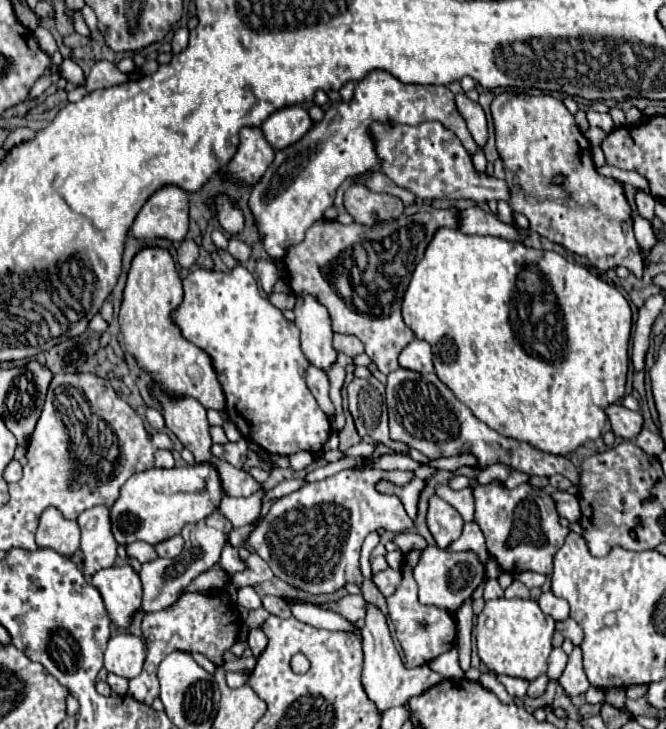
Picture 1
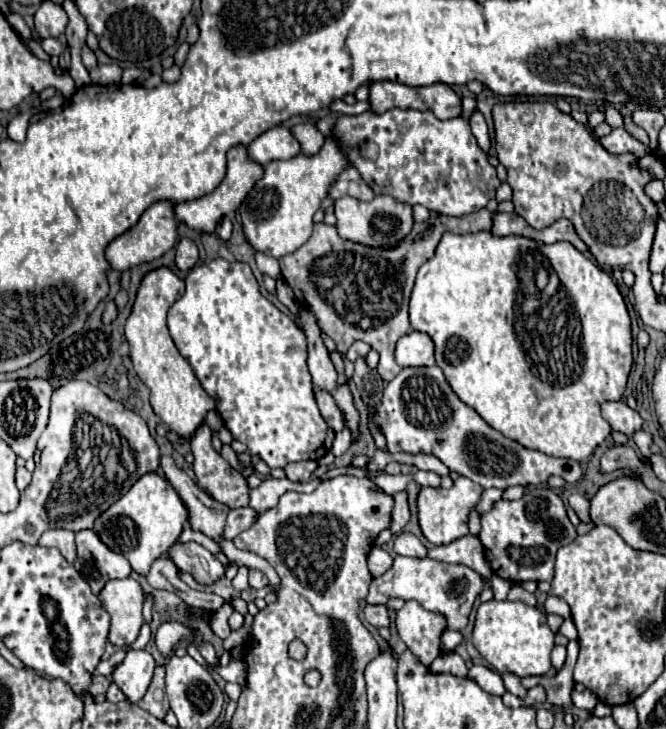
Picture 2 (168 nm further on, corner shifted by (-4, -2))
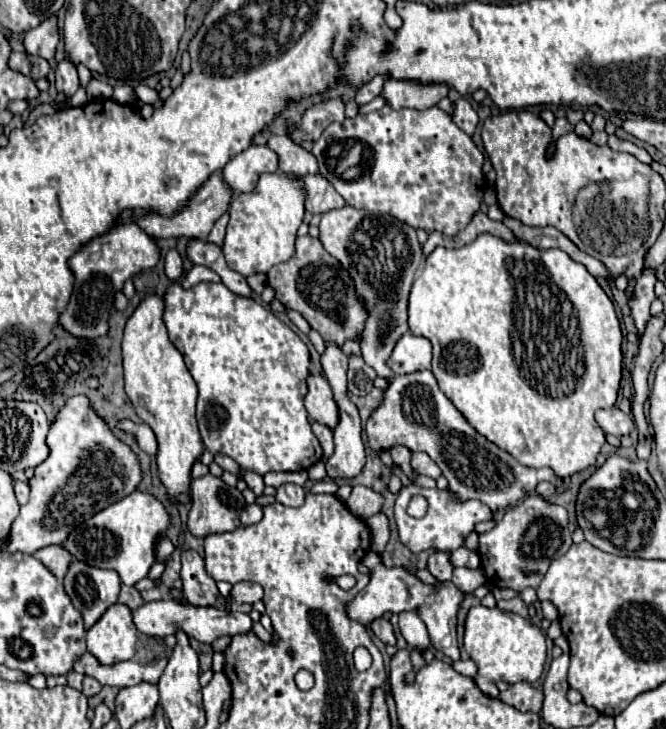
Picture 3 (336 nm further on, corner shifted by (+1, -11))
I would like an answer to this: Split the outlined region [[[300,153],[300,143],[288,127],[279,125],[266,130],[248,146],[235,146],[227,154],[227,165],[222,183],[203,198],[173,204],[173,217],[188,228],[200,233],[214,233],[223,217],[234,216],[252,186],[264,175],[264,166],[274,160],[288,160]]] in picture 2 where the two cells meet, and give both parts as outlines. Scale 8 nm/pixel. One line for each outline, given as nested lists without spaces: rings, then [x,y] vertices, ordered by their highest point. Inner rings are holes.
[[[279,125],[266,130],[246,146],[248,158],[266,166],[274,160],[288,160],[300,153],[300,143],[288,127]]]
[[[235,146],[227,154],[227,165],[225,166],[225,176],[222,183],[211,194],[206,194],[203,198],[173,204],[173,217],[176,221],[186,224],[188,228],[200,233],[214,233],[219,221],[223,217],[234,216],[239,211],[241,202],[252,189],[252,186],[264,175],[264,166],[256,164],[248,158],[246,146]]]

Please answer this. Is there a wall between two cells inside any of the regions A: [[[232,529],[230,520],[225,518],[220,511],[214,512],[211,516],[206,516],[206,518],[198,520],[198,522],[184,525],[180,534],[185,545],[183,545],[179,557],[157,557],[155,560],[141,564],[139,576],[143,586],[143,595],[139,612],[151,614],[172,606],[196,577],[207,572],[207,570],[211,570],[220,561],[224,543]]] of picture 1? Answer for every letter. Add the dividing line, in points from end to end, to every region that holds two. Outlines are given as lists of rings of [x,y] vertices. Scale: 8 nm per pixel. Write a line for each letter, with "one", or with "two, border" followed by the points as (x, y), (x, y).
A: one

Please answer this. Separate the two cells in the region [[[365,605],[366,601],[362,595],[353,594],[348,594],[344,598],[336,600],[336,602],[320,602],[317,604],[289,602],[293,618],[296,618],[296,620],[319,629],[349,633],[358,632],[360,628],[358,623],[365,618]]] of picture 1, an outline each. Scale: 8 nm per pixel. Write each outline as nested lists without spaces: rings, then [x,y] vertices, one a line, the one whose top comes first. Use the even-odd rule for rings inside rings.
[[[348,594],[336,602],[320,602],[315,605],[324,610],[337,612],[353,623],[360,623],[365,618],[366,601],[362,595]]]
[[[289,602],[289,606],[293,618],[304,624],[315,626],[315,628],[349,633],[358,632],[360,628],[358,623],[350,622],[337,612],[324,610],[315,604]]]

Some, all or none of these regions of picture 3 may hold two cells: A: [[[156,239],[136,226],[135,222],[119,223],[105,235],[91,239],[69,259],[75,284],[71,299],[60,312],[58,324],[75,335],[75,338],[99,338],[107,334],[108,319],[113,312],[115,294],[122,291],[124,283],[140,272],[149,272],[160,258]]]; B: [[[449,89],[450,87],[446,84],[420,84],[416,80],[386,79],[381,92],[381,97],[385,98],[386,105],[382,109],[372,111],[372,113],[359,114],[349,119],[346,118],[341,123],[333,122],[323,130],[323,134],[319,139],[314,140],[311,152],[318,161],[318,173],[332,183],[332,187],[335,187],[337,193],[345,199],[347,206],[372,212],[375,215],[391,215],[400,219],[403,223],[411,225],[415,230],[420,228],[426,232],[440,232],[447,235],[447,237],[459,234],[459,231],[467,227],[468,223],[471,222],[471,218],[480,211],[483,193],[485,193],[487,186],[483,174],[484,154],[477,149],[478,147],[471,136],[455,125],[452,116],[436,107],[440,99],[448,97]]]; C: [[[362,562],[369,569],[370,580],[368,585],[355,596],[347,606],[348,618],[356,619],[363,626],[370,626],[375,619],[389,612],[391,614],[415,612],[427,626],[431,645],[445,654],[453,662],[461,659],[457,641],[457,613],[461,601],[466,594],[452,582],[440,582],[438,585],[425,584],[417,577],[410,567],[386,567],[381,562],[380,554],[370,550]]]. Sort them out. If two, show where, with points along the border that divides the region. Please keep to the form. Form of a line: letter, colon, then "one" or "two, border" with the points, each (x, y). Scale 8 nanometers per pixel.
A: one
B: two, border (386, 105), (388, 104), (396, 109), (404, 107), (424, 109), (429, 106), (435, 106)
C: one

